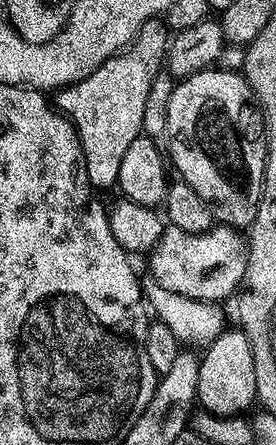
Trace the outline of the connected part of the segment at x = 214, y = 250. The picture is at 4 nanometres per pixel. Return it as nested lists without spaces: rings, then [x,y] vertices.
[[[226,226],[212,227],[209,234],[164,227],[159,240],[149,252],[151,276],[155,279],[152,281],[160,288],[194,300],[223,302],[231,291],[234,293],[243,284],[243,275],[247,273],[249,248],[239,236],[242,235],[236,229]]]

